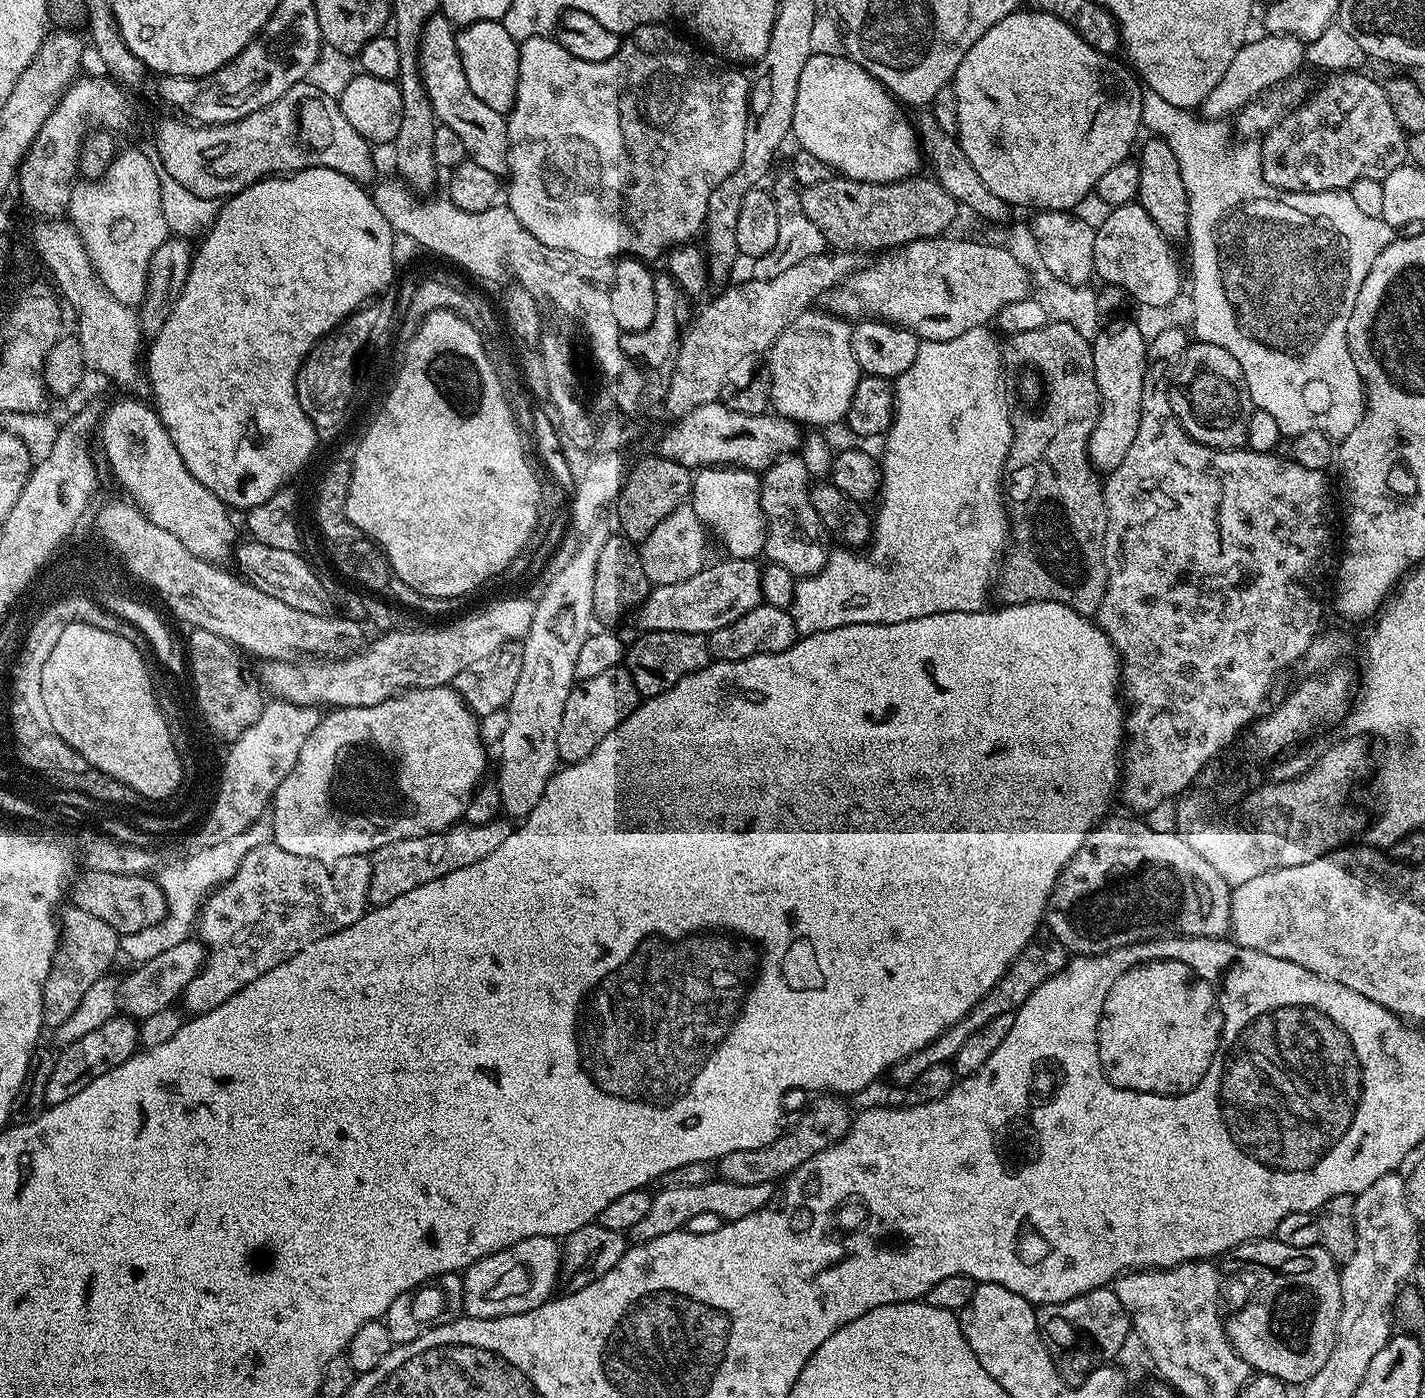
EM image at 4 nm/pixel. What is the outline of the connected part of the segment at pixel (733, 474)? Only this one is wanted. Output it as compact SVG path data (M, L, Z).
M727 466L701 468L692 477L690 503L694 514L709 533L724 543L733 560L756 560L766 546L768 520L757 489L748 488L748 469Z

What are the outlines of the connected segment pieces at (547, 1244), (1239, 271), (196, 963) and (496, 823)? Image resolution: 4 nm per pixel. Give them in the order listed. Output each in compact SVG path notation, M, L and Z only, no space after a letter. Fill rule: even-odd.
M553 1237L526 1238L509 1248L498 1250L463 1273L464 1316L479 1320L513 1316L534 1310L553 1299L558 1288L561 1245Z
M1145 87L1142 91L1142 114L1140 115L1141 125L1145 129L1149 128L1153 137L1166 141L1170 146L1170 150L1174 150L1174 158L1178 158L1178 166L1182 170L1182 182L1186 182L1186 194L1188 195L1188 235L1186 237L1186 245L1192 251L1192 312L1196 317L1193 318L1192 324L1196 327L1195 339L1202 344L1213 344L1214 346L1222 346L1222 350L1230 350L1230 354L1234 354L1234 358L1238 358L1238 366L1242 366L1242 374L1246 378L1246 386L1250 390L1250 398L1253 405L1259 411L1270 414L1274 418L1274 422L1278 422L1278 430L1285 437L1291 438L1302 434L1306 430L1322 430L1322 434L1332 437L1333 441L1339 442L1348 437L1350 430L1354 430L1354 426L1358 426L1358 422L1364 419L1364 410L1366 407L1366 397L1364 395L1364 383L1358 374L1358 366L1354 364L1352 351L1348 345L1348 327L1352 321L1352 311L1354 310L1354 302L1358 298L1358 290L1362 290L1362 282L1368 280L1370 270L1374 266L1374 262L1378 258L1378 254L1382 254L1382 250L1392 247L1394 233L1392 228L1387 224L1384 216L1366 217L1362 214L1360 207L1354 203L1353 198L1348 190L1333 190L1330 192L1283 192L1281 188L1275 188L1264 177L1262 171L1262 162L1260 161L1260 144L1255 139L1248 138L1244 144L1231 144L1228 141L1227 123L1221 122L1216 118L1201 118L1195 111L1185 110L1183 107L1166 102L1166 98L1162 98L1162 94L1154 94L1154 90Z
M196 938L178 943L156 958L139 963L126 980L121 981L120 1006L131 1019L141 1020L171 1007L181 997L185 987L197 976L207 959L207 948Z
M504 818L494 819L488 824L461 822L441 832L426 832L418 838L392 840L386 846L375 849L370 856L369 905L389 904L394 902L394 898L402 898L402 894L410 894L410 890L418 890L418 886L426 886L426 882L434 882L434 878L462 870L462 866L471 866L473 862L482 862L486 854L498 850L498 846L510 838L514 828L507 823L511 824Z

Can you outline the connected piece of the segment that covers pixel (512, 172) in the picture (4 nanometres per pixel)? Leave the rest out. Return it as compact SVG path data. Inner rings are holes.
M661 22L661 23L659 23L659 24L644 24L644 25L642 25L642 26L641 26L641 28L636 28L636 29L634 29L634 31L632 31L632 33L630 33L630 34L628 34L628 35L625 35L625 36L624 36L624 37L623 37L623 39L621 39L621 41L620 41L620 49L618 49L618 50L617 50L617 51L616 51L616 52L615 52L615 54L614 54L614 55L613 55L613 56L611 56L611 57L610 57L610 58L606 58L606 59L605 59L605 60L603 60L603 61L602 61L602 62L586 62L586 61L585 61L585 60L583 60L583 59L582 59L582 58L574 58L574 54L570 54L570 53L569 53L569 52L568 52L568 51L566 51L566 49L565 49L565 48L564 48L564 47L563 47L563 46L562 46L562 45L560 45L560 43L559 43L559 42L558 42L558 41L557 41L557 40L555 40L555 39L554 39L554 38L553 38L553 37L552 37L552 36L551 36L551 35L546 35L546 36L535 36L535 37L534 37L534 38L526 38L526 39L525 39L525 40L522 40L522 41L519 41L519 46L520 46L520 57L519 57L519 58L518 58L518 90L517 90L517 91L516 91L516 101L515 101L515 102L514 102L514 106L513 106L513 107L512 107L512 110L511 110L511 112L509 112L509 113L507 113L507 116L506 116L506 119L507 119L507 122L508 122L508 170L507 170L507 175L508 175L508 176L509 176L509 177L511 177L511 176L512 176L512 181L510 181L510 182L509 182L509 184L506 184L506 196L507 196L507 192L508 192L508 200L506 200L506 206L507 206L507 207L508 207L508 208L509 208L509 209L510 209L510 210L511 210L511 212L512 212L512 213L513 213L513 214L514 214L514 218L518 218L518 222L522 222L522 226L523 226L523 227L524 227L524 228L525 228L525 229L526 229L526 230L530 230L530 234L534 234L534 238L538 238L538 242L542 242L542 243L543 243L543 244L545 244L545 245L546 245L546 246L550 246L550 247L551 247L551 248L557 248L557 249L558 249L558 250L562 250L562 251L566 251L566 252L571 252L571 253L572 253L572 254L573 254L573 255L575 255L575 256L576 256L576 257L579 257L579 258L580 258L580 259L581 259L581 260L584 260L584 261L587 261L587 262L597 262L597 261L596 261L596 260L610 260L610 262L612 262L612 261L615 261L615 260L616 260L616 259L617 259L617 258L625 258L625 257L633 257L633 258L635 258L635 259L638 259L638 260L640 260L640 261L643 261L643 262L651 262L651 261L650 261L650 260L656 260L656 259L658 259L658 258L659 258L659 256L660 256L660 255L661 255L661 256L660 256L660 259L661 259L661 257L663 257L663 256L664 256L664 255L665 255L665 253L667 253L667 252L668 252L668 251L669 251L669 250L671 250L671 249L673 249L673 248L675 248L675 247L677 247L677 246L680 246L680 245L683 245L683 244L684 244L684 243L685 243L685 242L688 242L688 241L691 241L691 240L688 240L688 239L690 239L690 238L691 238L691 236L696 236L696 237L699 237L699 236L700 236L700 235L701 235L701 232L702 232L702 229L703 229L703 226L704 226L704 219L705 219L705 218L706 218L706 202L710 202L710 194L714 194L714 190L718 190L718 186L722 186L722 182L726 182L726 178L730 178L730 174L734 174L734 170L738 170L738 162L742 162L742 145L744 145L744 143L746 143L746 122L747 122L747 121L748 121L748 90L749 90L749 87L750 87L750 80L749 80L749 77L748 77L748 76L747 76L747 75L745 75L745 76L743 76L743 74L742 74L742 73L740 73L740 72L739 72L739 70L738 70L738 69L736 69L736 68L732 68L732 67L736 67L736 66L729 66L729 65L728 65L728 64L727 64L727 63L724 63L724 62L721 62L721 61L720 61L720 60L719 60L719 59L716 59L716 58L713 58L713 57L712 57L712 56L711 56L711 55L708 55L708 56L709 56L709 57L708 57L708 56L703 56L703 54L702 54L702 53L700 53L700 52L699 52L699 50L698 50L698 49L696 49L696 48L695 48L695 46L694 46L694 45L692 45L692 44L687 44L687 42L686 42L686 41L684 41L684 40L683 40L683 38L682 38L682 37L680 37L680 36L675 36L675 34L674 34L674 33L672 33L672 32L671 32L671 30L670 30L670 29L668 29L668 28L667 28L667 26L666 26L666 25L667 25L667 23L664 23L664 22Z

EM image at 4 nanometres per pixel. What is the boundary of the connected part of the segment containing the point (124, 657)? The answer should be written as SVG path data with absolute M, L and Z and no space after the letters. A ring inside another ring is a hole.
M89 624L66 625L64 631L62 631L61 638L55 643L54 650L51 651L43 667L42 695L43 701L46 702L47 713L50 714L51 725L54 726L58 737L72 746L78 754L82 754L90 768L96 768L102 774L110 774L110 778L130 786L145 801L167 801L171 797L172 788L176 786L179 768L177 768L176 756L172 751L172 745L170 745L168 740L167 729L164 728L164 721L161 720L158 714L160 710L157 700L158 692L156 688L152 689L152 676L148 673L148 664L144 660L147 660L145 653L134 650L134 646L130 646L130 642L126 642L126 638L118 638L118 634L110 634L106 630L98 630L98 626L90 626Z

